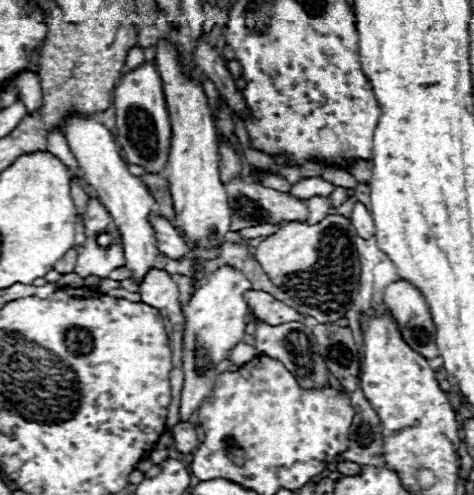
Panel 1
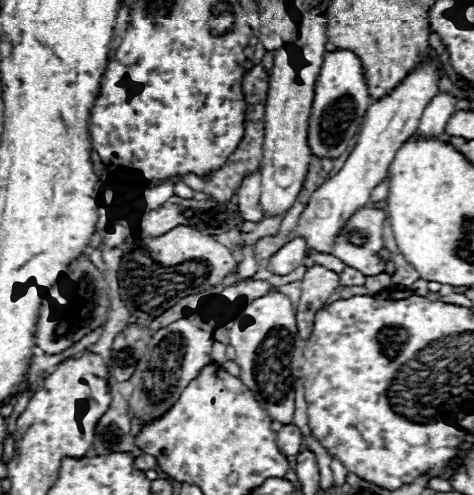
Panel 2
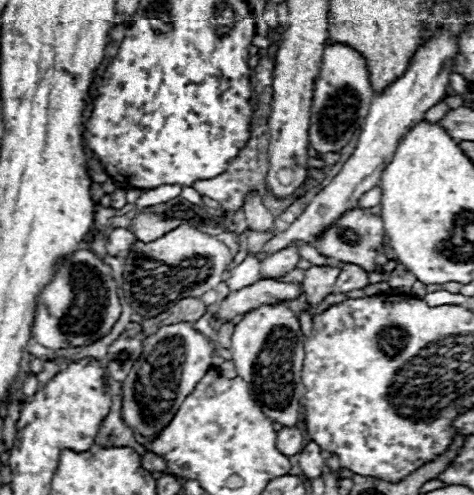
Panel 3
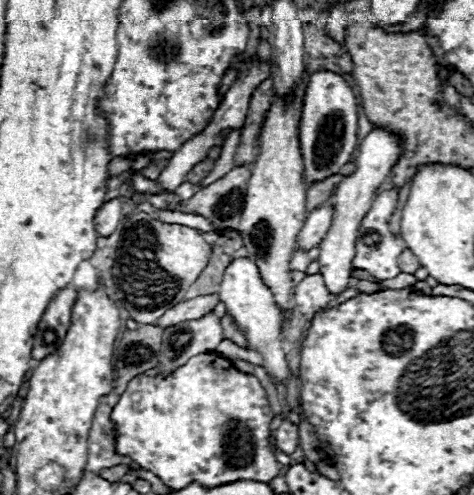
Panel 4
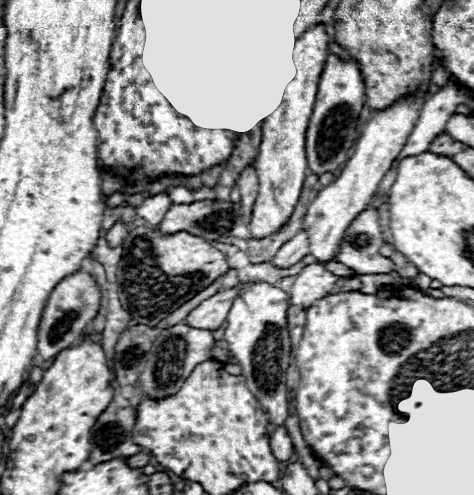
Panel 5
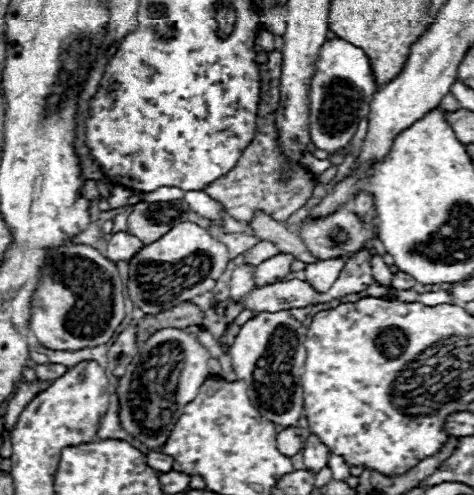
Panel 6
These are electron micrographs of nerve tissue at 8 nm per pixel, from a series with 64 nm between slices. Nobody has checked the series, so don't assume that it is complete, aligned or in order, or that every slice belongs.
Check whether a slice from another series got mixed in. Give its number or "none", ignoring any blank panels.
none

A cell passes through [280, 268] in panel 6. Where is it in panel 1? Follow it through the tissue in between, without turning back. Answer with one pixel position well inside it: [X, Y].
[170, 243]

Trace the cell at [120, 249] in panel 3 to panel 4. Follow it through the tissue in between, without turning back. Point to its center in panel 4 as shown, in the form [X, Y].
[109, 216]

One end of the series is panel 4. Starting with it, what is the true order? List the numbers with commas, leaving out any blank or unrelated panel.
4, 1, 5, 2, 3, 6

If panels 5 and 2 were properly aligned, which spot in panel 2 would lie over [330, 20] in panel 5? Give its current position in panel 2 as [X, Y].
[324, 23]

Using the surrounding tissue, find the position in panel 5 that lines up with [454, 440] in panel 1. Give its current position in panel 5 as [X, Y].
[13, 450]

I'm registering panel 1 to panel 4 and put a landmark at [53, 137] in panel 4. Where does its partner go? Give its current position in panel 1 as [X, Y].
[420, 137]

